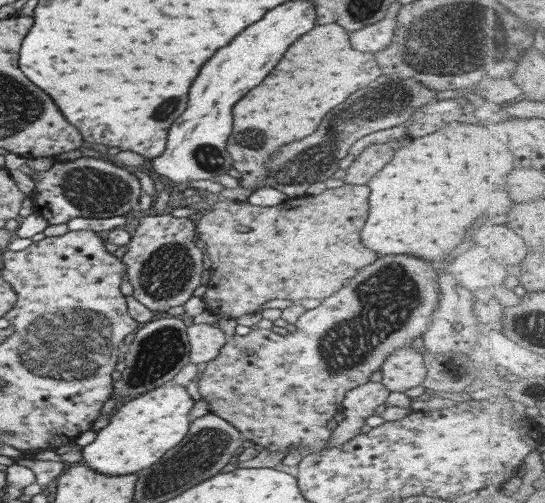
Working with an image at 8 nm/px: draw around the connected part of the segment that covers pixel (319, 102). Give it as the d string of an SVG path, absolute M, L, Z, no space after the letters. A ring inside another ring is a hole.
M317 25L299 37L261 85L253 87L233 105L233 131L225 141L225 151L231 157L232 169L241 176L239 184L245 189L261 188L268 175L269 159L283 143L311 135L329 109L343 103L353 91L375 81L381 71L373 53L353 51L349 47L347 33L339 25Z

